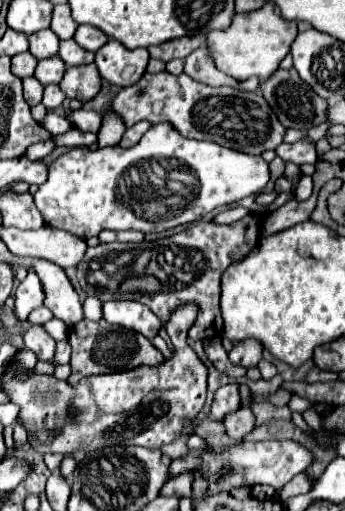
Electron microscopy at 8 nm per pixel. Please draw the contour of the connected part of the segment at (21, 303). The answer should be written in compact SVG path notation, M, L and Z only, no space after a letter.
M28 271L28 277L16 289L16 315L26 321L28 315L44 305L44 289L36 271Z

